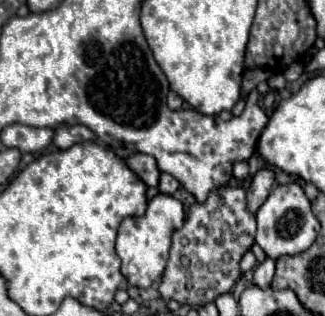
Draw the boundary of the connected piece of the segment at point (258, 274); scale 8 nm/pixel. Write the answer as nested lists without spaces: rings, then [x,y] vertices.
[[[266,259],[264,263],[260,263],[256,269],[254,269],[254,275],[252,275],[252,283],[258,285],[258,287],[270,287],[270,281],[274,277],[274,259]]]

